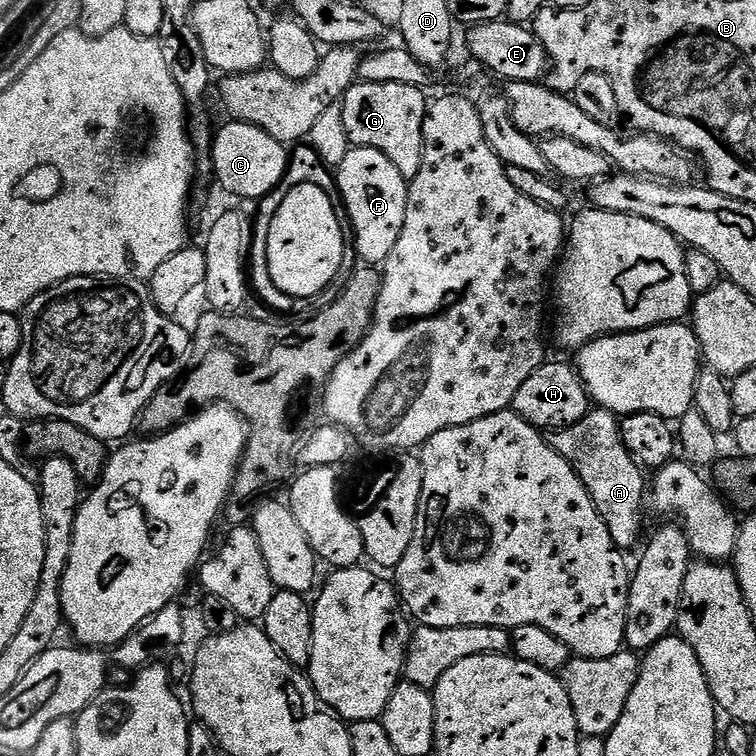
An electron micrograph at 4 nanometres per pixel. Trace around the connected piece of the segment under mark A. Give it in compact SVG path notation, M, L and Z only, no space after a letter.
M599 406L593 407L578 422L549 431L546 439L548 445L571 466L574 474L578 474L582 486L586 486L616 547L621 550L634 547L640 536L640 511L644 508L646 472L636 457L630 454L630 450L626 450L616 413L607 412Z

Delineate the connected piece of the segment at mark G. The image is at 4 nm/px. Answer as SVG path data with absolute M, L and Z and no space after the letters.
M357 82L353 84L352 89L344 95L342 101L342 122L346 126L349 145L357 148L373 148L386 154L386 158L390 158L390 162L398 166L405 180L412 181L418 174L418 166L422 166L422 154L424 153L422 122L429 105L429 101L424 100L424 95L421 89L414 86L402 86L398 82L374 82L373 84Z

